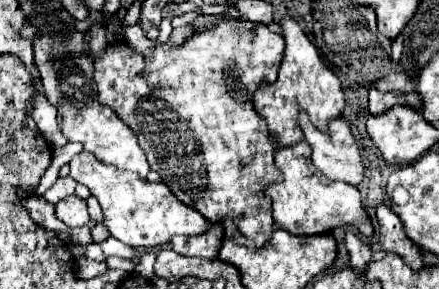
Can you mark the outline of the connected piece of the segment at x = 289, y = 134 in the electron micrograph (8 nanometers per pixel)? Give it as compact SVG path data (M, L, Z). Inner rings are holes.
M283 18L281 30L287 42L285 58L279 70L279 78L271 86L261 86L255 92L255 110L259 116L263 116L269 124L269 132L273 142L279 148L287 148L291 144L297 144L303 140L303 132L299 128L299 112L307 112L309 120L323 132L327 132L327 124L333 118L339 118L345 108L345 96L341 90L339 78L327 68L327 64L321 60L317 48L309 42L309 38L303 34L299 24L293 18Z

